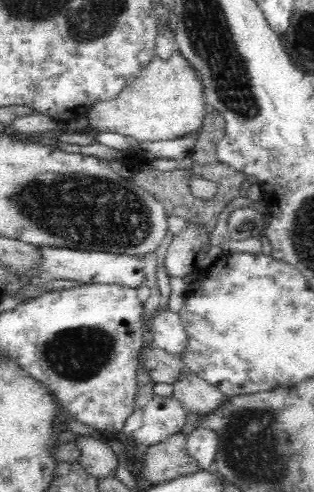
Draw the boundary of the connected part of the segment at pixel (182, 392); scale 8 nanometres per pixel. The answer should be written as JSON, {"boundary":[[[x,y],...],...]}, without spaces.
{"boundary":[[[188,371],[182,381],[173,384],[173,396],[178,398],[189,414],[197,417],[212,415],[229,397],[218,387],[204,381],[195,373]]]}

